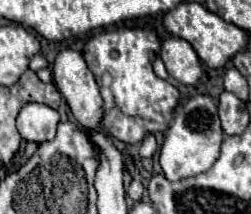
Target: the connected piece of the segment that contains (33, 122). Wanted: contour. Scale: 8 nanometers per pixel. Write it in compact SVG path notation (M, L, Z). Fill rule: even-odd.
M36 102L26 104L16 118L20 136L36 144L52 140L56 136L58 122L60 122L60 114L54 108L48 108L46 104L36 104Z

